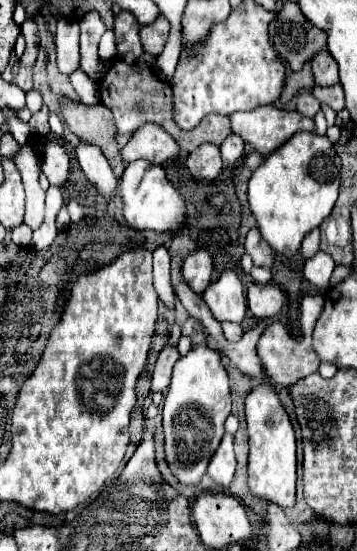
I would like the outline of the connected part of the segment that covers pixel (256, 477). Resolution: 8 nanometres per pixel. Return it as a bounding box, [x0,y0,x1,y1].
[245,383,297,509]

